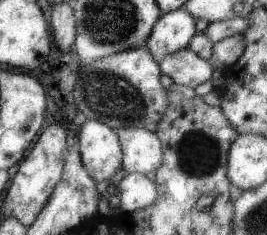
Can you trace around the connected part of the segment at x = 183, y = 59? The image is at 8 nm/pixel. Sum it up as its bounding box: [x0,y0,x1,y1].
[158,48,211,88]

